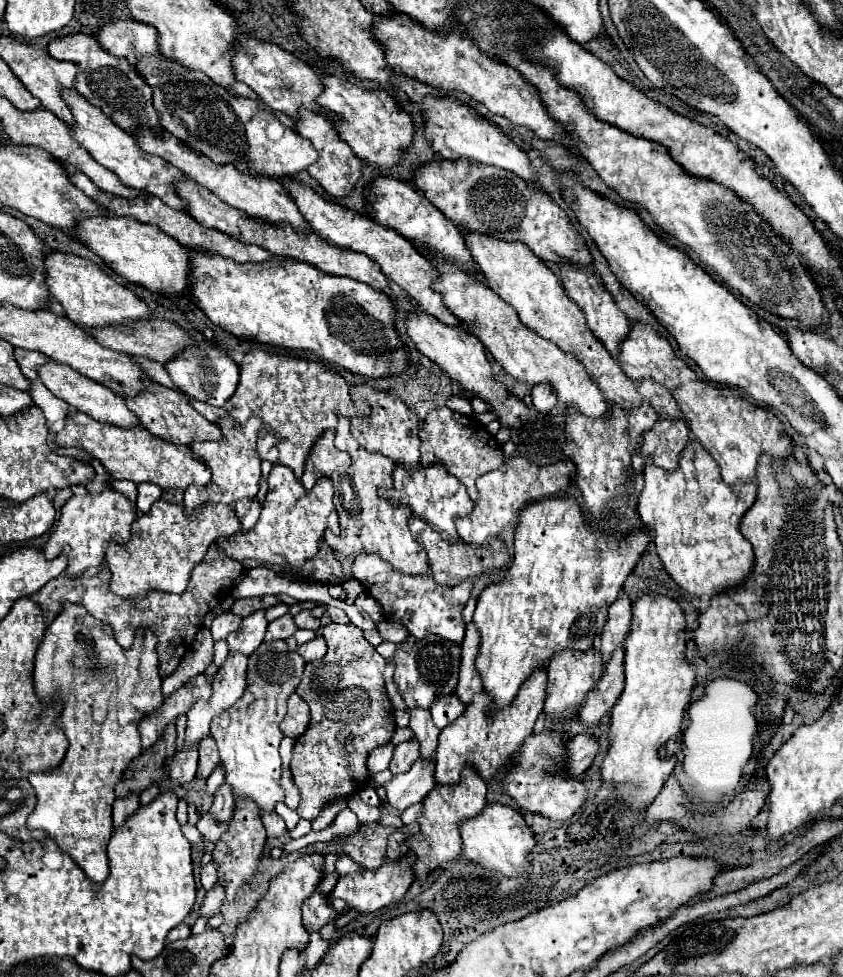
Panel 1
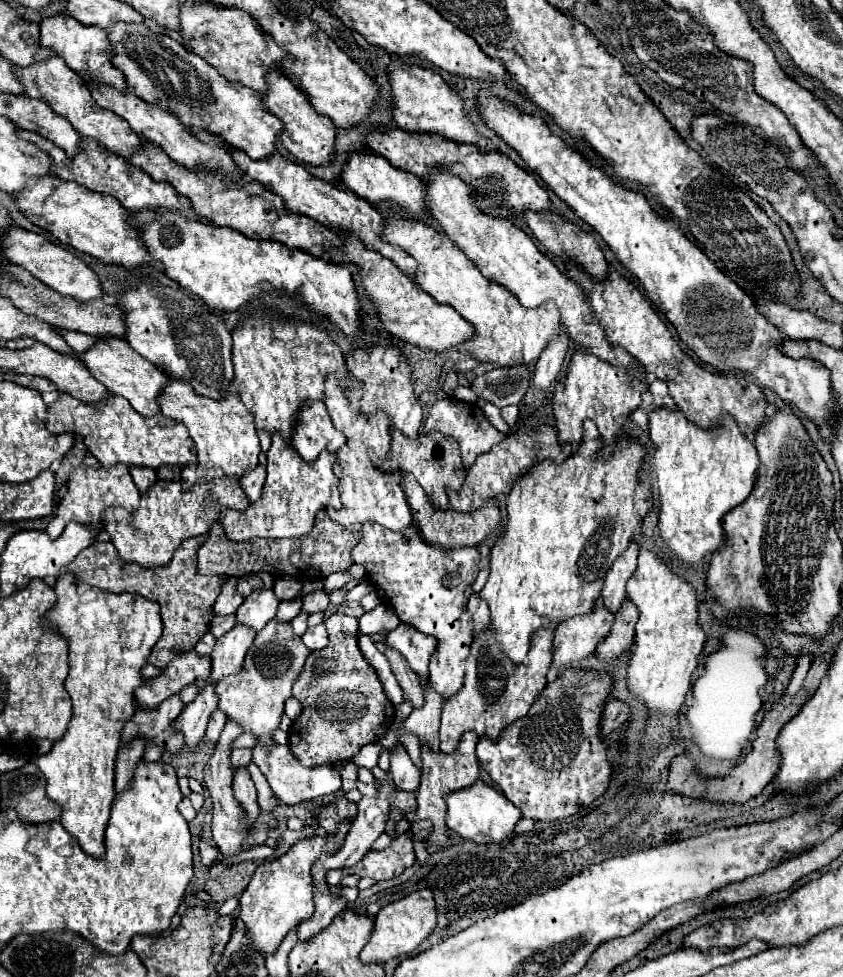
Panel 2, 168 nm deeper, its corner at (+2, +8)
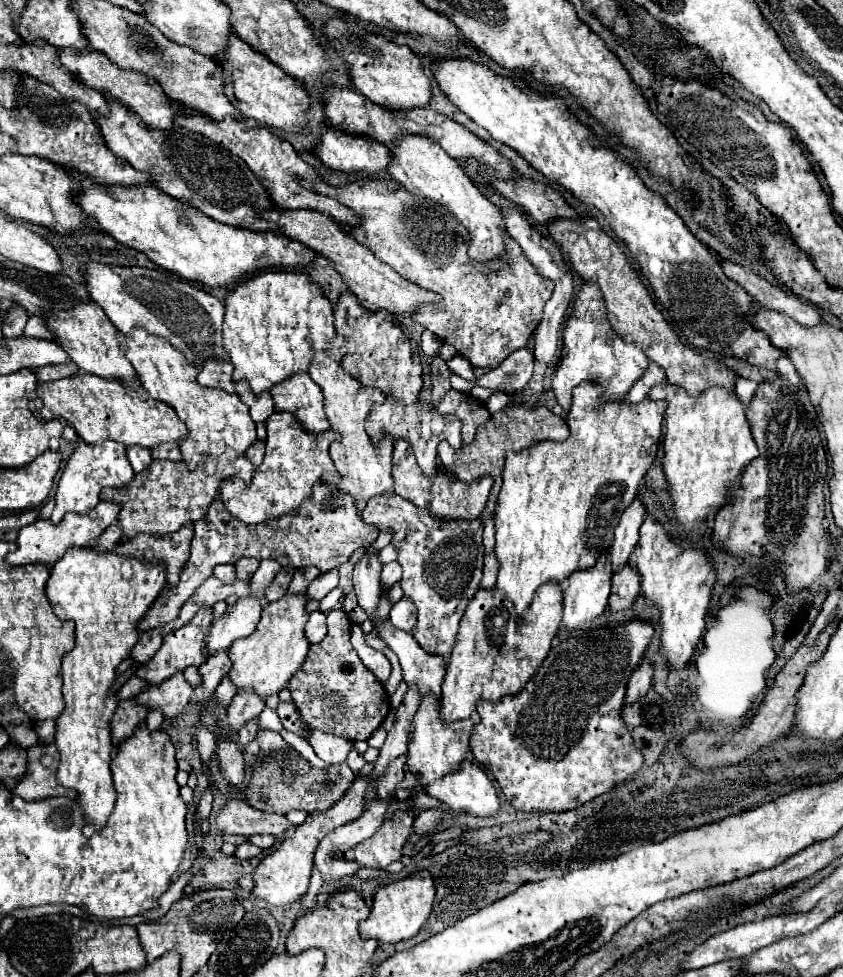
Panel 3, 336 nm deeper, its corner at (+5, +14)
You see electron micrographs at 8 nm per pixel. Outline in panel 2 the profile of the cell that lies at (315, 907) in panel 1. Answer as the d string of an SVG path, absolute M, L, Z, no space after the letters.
M387 772L387 782L379 782L375 780L375 788L379 792L377 798L361 798L357 802L357 816L351 824L351 830L343 842L343 846L337 850L337 852L325 852L315 864L313 864L313 884L321 890L327 890L327 882L325 882L325 872L327 870L338 869L338 868L349 868L353 864L357 864L371 848L371 844L385 832L385 824L387 824L387 818L389 818L389 800L387 796L395 790L395 784L391 782L391 772Z

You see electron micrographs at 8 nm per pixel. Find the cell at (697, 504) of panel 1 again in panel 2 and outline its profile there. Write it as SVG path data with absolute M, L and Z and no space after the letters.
M655 408L649 412L649 436L653 452L645 474L659 486L661 536L681 560L701 562L723 544L721 518L751 494L759 468L757 450L727 414L717 428L703 430L679 410Z

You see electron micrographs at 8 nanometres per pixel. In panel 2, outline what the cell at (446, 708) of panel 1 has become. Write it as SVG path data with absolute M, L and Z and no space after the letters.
M365 522L361 526L361 532L363 532L361 544L357 544L357 548L353 550L355 564L363 564L367 568L367 580L377 588L385 604L389 598L391 608L397 612L397 616L403 622L419 628L419 632L423 634L431 634L437 638L437 648L429 664L429 682L431 682L431 688L437 690L445 700L451 698L457 692L457 688L463 684L463 666L469 656L469 644L473 640L473 618L467 612L467 600L473 594L471 586L479 572L479 566L477 566L481 560L479 548L477 546L445 548L445 546L427 544L421 538L415 524L409 524L403 532L391 532L377 522Z

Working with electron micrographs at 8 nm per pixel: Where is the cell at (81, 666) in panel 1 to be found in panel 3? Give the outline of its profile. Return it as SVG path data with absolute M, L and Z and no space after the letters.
M70 548L50 570L46 596L60 620L74 620L76 644L62 660L66 710L56 720L54 744L60 754L56 780L76 790L76 802L86 818L84 836L94 836L106 824L116 790L110 774L110 720L118 708L114 690L116 668L140 640L140 622L166 586L164 566L144 564L130 556L96 554L90 548Z

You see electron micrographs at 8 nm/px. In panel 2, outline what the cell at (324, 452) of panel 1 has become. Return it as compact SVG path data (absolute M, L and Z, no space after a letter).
M321 400L305 402L299 408L297 422L291 432L291 444L305 462L313 462L319 452L337 452L345 444L345 436L331 422L331 416Z

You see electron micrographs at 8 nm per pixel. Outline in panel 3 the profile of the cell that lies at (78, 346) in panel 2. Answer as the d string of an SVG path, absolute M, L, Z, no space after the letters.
M30 316L26 328L24 328L26 336L34 336L34 338L44 338L44 340L54 340L56 334L46 326L46 322L40 316Z

